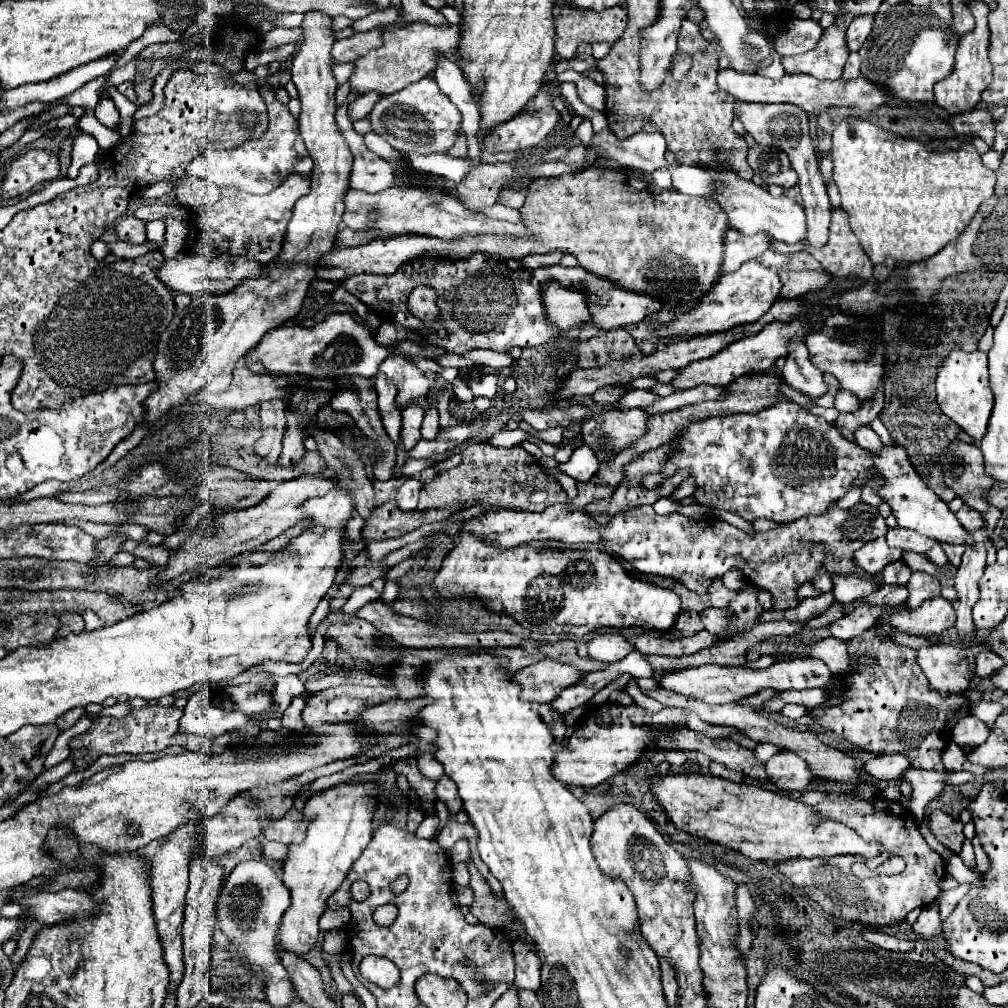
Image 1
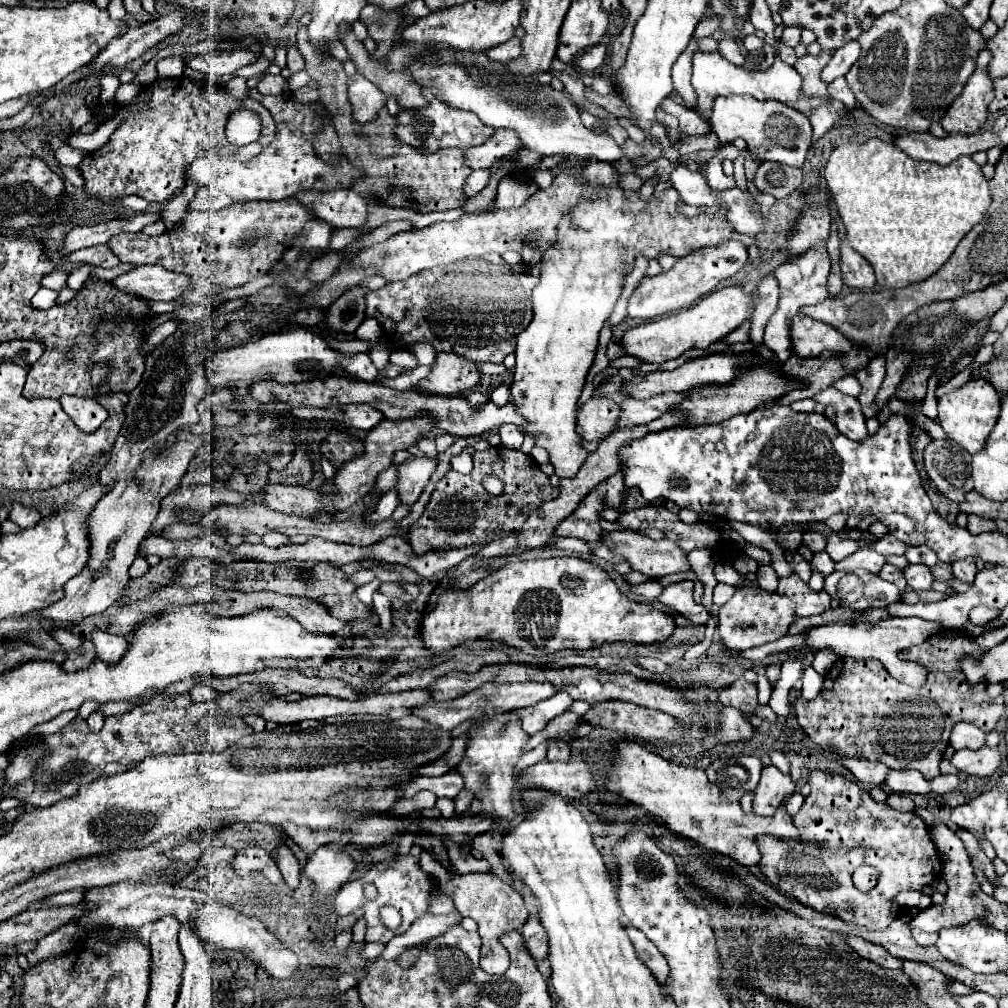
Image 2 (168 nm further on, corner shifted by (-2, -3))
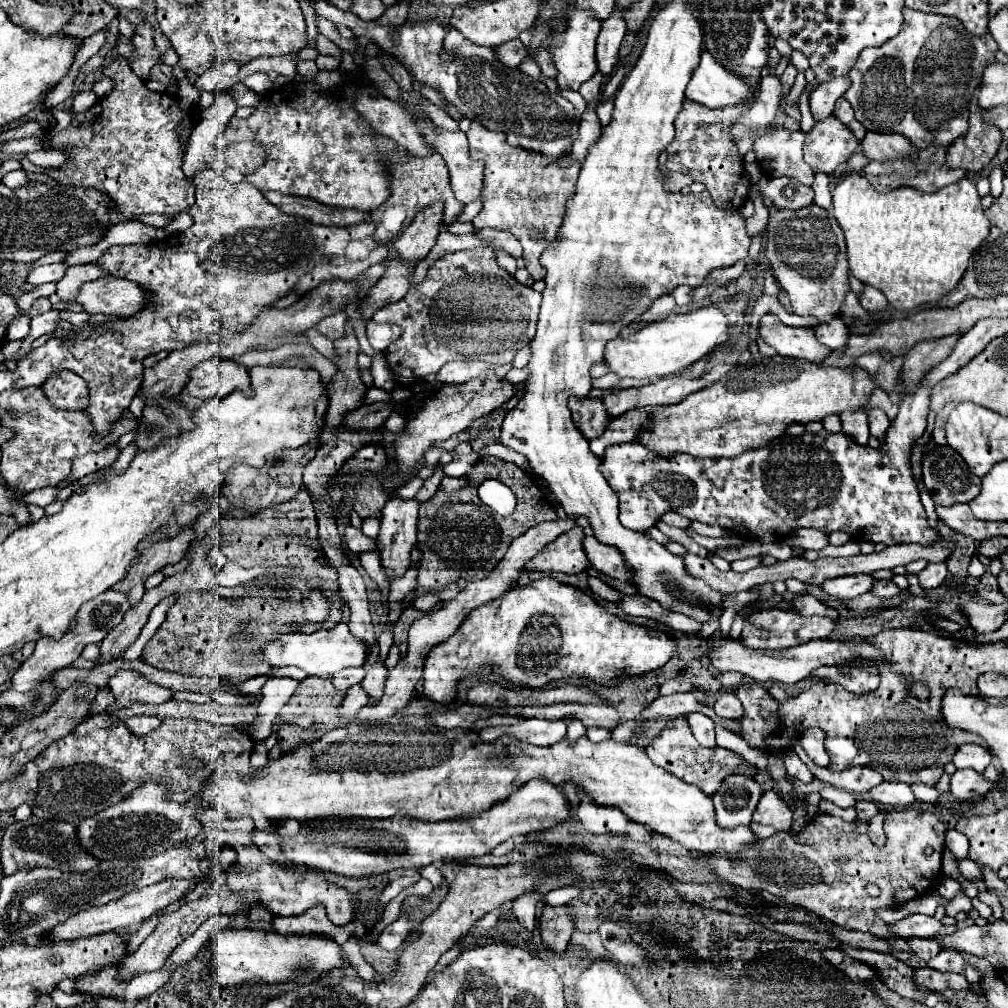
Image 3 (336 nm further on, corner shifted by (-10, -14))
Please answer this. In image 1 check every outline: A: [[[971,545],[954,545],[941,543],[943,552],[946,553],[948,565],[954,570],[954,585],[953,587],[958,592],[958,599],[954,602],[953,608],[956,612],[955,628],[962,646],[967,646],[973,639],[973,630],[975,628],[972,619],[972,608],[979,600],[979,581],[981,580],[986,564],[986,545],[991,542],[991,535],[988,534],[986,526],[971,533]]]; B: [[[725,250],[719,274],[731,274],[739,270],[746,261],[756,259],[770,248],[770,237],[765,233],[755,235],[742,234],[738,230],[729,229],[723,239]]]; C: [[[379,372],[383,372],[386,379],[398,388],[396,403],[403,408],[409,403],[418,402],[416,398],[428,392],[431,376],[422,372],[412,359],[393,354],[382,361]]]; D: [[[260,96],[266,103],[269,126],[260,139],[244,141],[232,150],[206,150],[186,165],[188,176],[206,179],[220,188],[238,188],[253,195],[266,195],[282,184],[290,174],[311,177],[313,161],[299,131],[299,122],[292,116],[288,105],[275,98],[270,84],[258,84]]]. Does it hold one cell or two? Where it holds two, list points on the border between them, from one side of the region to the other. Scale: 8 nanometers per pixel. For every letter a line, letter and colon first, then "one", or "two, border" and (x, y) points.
A: two, border (967, 545), (962, 552), (960, 563), (956, 570)
B: one
C: one
D: one

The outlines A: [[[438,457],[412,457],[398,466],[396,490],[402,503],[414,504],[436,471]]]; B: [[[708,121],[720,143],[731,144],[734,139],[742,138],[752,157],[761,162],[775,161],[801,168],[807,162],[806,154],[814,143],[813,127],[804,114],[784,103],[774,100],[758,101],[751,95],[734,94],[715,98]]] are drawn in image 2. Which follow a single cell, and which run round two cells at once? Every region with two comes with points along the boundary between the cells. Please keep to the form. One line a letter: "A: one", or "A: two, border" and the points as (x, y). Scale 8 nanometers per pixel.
A: one
B: one

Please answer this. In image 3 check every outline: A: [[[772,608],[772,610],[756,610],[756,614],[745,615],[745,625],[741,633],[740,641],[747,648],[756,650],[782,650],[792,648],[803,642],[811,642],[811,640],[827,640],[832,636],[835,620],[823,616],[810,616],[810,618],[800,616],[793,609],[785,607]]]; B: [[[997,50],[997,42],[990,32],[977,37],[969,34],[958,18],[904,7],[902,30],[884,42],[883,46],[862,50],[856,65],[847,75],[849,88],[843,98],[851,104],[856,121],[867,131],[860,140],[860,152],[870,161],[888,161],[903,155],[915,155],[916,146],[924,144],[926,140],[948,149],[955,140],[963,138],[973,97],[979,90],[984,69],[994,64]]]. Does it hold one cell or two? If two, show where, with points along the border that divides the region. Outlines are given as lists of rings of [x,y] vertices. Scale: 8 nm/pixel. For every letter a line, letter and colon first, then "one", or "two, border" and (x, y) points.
A: one
B: two, border (867, 131), (899, 133), (915, 146)

